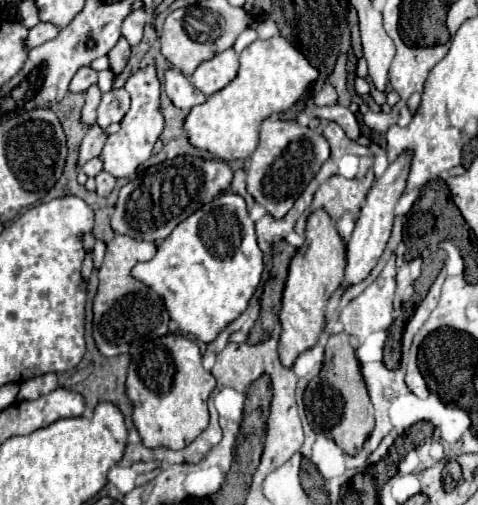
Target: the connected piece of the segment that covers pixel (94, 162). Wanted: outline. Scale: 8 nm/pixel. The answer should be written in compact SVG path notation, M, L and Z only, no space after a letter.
M94 157L94 159L90 159L90 161L86 161L86 163L82 165L82 171L84 171L88 177L96 177L102 169L104 169L104 163L102 163L100 157Z

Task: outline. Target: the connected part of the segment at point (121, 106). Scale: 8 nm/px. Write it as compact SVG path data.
M124 87L112 89L102 95L96 123L100 127L108 127L110 123L118 123L128 113L128 109L130 109L130 93Z

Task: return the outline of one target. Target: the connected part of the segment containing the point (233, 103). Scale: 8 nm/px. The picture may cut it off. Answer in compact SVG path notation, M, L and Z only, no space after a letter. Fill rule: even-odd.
M276 35L266 41L256 41L258 43L248 45L240 53L238 75L226 87L206 97L202 105L192 107L182 121L186 139L194 147L208 151L212 157L222 161L248 159L258 147L260 123L272 113L290 109L318 77L318 69L314 69L310 61L284 37Z

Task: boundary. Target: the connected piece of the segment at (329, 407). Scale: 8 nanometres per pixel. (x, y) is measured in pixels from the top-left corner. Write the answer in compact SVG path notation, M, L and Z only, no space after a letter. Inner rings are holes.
M348 333L330 335L326 343L326 359L320 371L320 379L312 379L308 383L304 391L304 407L310 427L316 433L322 433L336 441L336 445L348 455L356 455L356 451L370 435L374 427L374 411Z

